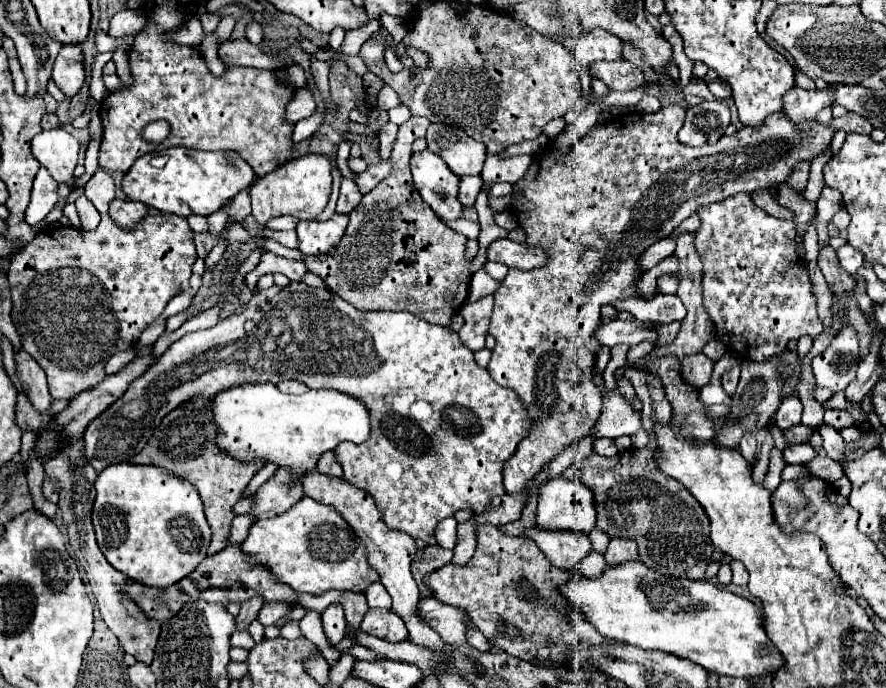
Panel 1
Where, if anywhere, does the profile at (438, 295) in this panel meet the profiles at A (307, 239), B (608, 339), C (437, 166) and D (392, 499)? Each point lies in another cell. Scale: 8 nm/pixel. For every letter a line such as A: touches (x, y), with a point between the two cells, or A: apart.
A: touches (335, 246)
B: apart
C: touches (420, 193)
D: touches (384, 309)

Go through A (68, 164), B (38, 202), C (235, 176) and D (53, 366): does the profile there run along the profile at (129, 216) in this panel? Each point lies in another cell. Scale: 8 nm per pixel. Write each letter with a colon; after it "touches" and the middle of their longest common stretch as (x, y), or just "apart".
A: apart
B: apart
C: touches (139, 201)
D: touches (116, 222)

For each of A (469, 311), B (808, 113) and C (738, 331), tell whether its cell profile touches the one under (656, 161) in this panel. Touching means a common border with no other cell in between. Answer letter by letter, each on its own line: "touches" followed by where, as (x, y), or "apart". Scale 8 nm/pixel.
A: touches (491, 314)
B: touches (794, 125)
C: touches (721, 200)

